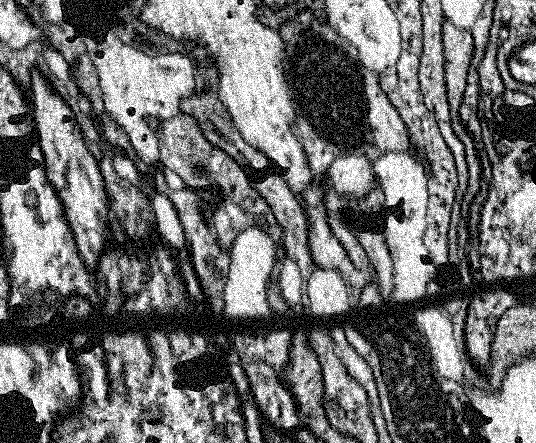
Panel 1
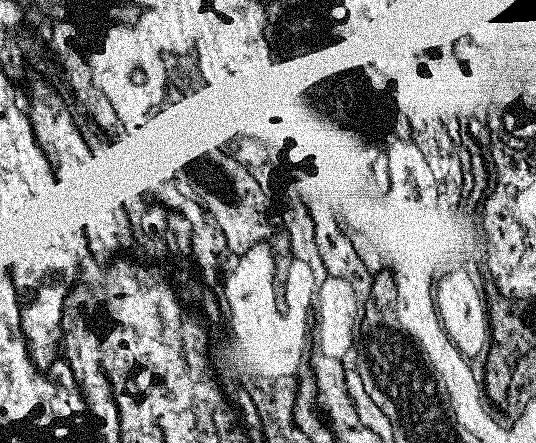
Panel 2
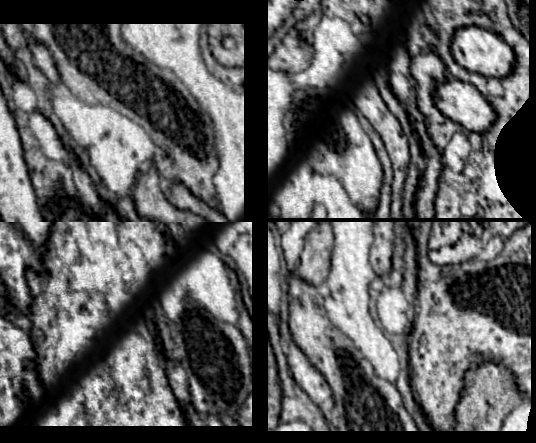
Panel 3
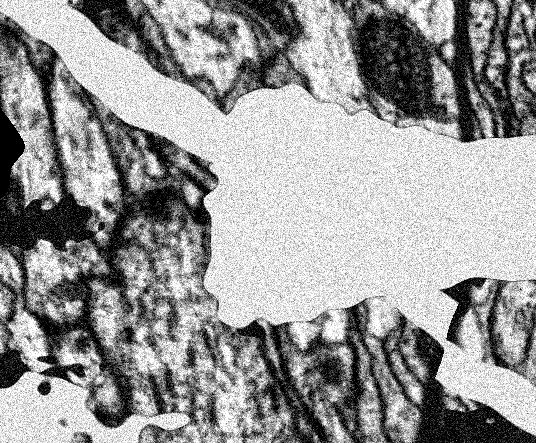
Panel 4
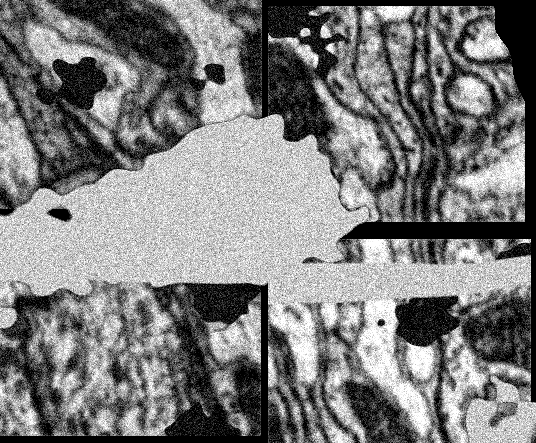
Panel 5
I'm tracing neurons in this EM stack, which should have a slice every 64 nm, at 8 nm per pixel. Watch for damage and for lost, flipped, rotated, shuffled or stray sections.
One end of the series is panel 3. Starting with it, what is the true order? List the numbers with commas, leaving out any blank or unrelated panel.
3, 5, 4, 1, 2

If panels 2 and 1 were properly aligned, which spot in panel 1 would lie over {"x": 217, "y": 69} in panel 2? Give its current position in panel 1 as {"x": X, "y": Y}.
{"x": 232, "y": 104}

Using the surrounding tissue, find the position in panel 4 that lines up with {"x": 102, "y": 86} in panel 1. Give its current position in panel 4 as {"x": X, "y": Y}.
{"x": 163, "y": 43}

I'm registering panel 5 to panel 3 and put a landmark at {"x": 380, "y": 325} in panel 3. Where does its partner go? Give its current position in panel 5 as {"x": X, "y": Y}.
{"x": 409, "y": 377}

